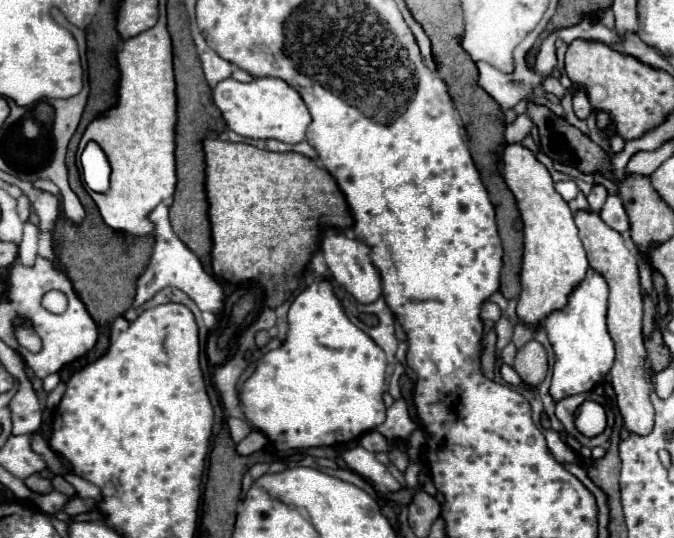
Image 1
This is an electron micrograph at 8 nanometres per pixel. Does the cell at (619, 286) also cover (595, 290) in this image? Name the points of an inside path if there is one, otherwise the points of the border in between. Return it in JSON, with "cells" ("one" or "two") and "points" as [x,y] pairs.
{"cells":"two","points":[[589,268],[596,270],[598,273],[601,273],[601,276],[604,277],[609,287],[609,299],[607,302],[607,328],[609,333]]}

